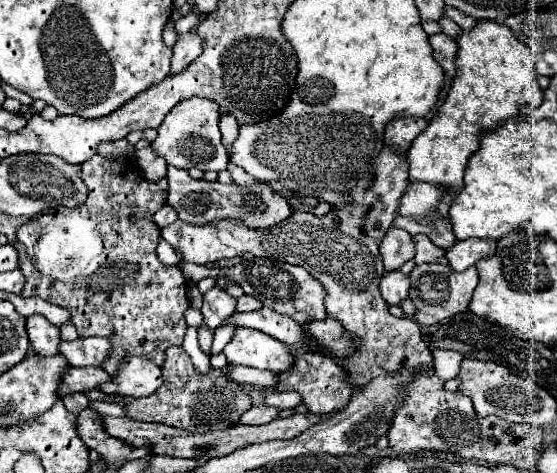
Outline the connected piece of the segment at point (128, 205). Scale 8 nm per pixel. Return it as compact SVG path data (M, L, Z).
M100 155L82 163L82 179L88 187L86 207L92 213L92 221L96 221L96 229L100 229L100 241L104 241L100 261L96 261L96 273L76 277L76 281L52 281L40 277L36 259L28 253L20 257L20 269L26 277L20 295L40 297L68 309L80 337L100 335L110 339L112 355L104 361L102 369L112 377L120 371L124 357L144 357L162 367L166 349L182 345L188 327L184 321L184 311L190 307L186 279L180 267L166 267L158 259L156 245L160 241L160 229L150 221L152 213L166 203L168 191L148 181L134 165L128 157L110 159Z

